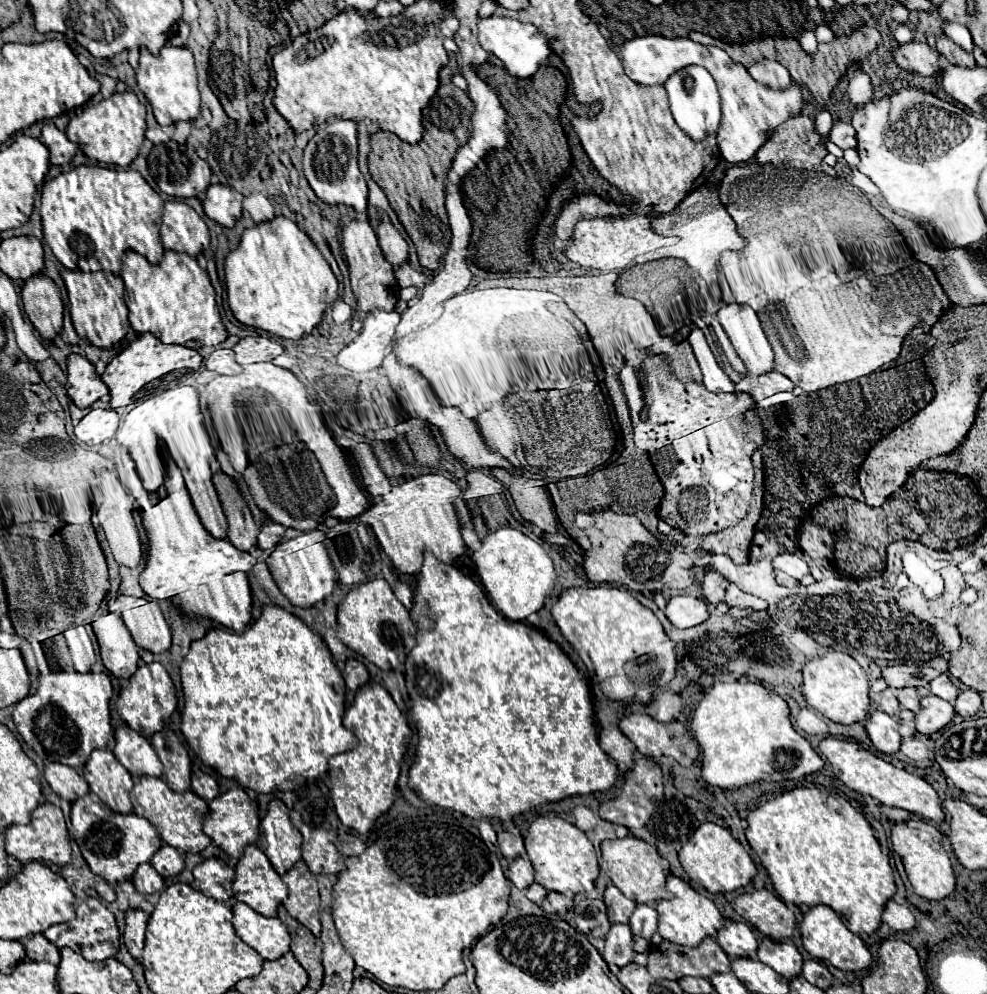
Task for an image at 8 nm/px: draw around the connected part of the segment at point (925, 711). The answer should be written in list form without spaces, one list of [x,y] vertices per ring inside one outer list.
[[[927,695],[921,699],[921,711],[915,715],[917,731],[931,735],[943,729],[947,723],[951,723],[955,715],[955,709],[949,701],[943,701],[935,695]]]

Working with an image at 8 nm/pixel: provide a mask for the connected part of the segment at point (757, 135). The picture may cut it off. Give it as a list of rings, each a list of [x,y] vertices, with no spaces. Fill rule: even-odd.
[[[645,35],[635,37],[621,47],[623,67],[629,79],[641,85],[663,85],[667,77],[687,65],[703,65],[715,79],[719,93],[721,93],[721,125],[717,129],[717,145],[721,157],[729,163],[745,163],[749,161],[757,149],[769,139],[775,127],[785,123],[789,117],[799,115],[803,97],[799,85],[791,85],[783,91],[773,91],[771,87],[757,83],[749,71],[741,65],[731,61],[731,57],[719,49],[691,41],[689,37],[675,37],[667,39],[661,35]]]

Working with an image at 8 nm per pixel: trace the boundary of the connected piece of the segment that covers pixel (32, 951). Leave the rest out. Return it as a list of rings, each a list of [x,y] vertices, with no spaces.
[[[35,933],[35,935],[27,935],[21,939],[21,943],[25,945],[25,951],[27,951],[27,957],[31,961],[47,961],[47,963],[53,963],[57,965],[59,963],[59,949],[55,945],[51,945],[41,933]]]

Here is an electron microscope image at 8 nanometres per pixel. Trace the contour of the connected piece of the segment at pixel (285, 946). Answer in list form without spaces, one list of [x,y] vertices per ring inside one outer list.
[[[237,901],[231,919],[235,933],[263,959],[279,959],[289,951],[289,931],[277,917],[263,917],[249,905]]]

